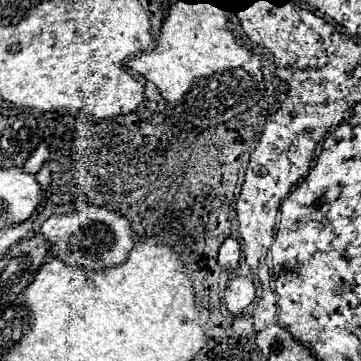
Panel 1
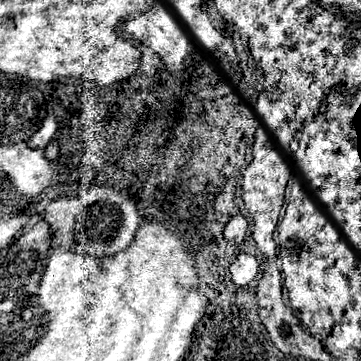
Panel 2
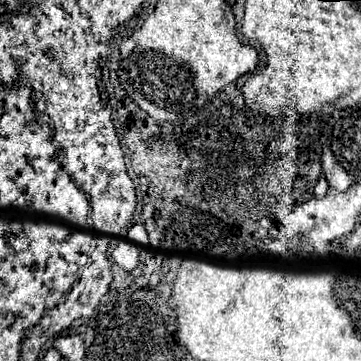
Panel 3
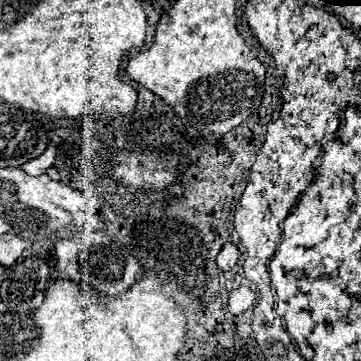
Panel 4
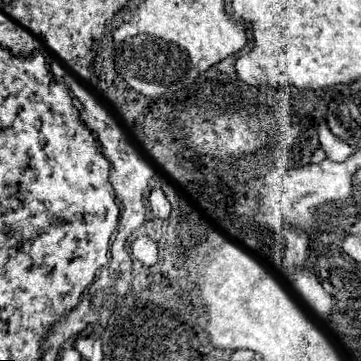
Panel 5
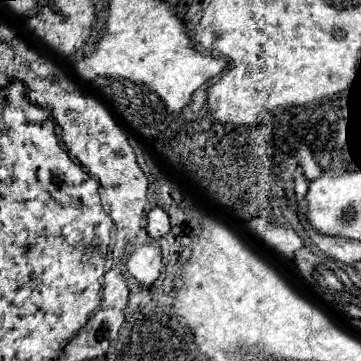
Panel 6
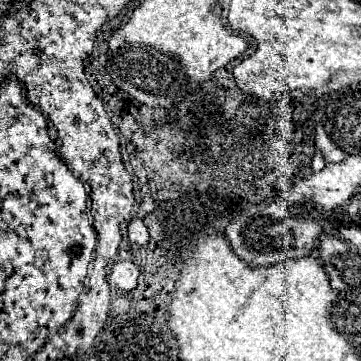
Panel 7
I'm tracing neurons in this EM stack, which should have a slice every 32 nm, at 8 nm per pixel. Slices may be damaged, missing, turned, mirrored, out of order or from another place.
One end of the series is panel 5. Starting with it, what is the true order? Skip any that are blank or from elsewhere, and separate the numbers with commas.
5, 4, 3, 7, 2, 1, 6

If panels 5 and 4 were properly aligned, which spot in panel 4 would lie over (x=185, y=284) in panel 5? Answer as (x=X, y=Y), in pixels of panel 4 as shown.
(x=197, y=332)

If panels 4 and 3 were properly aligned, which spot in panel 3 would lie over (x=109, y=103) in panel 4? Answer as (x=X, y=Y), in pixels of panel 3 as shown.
(x=269, y=96)

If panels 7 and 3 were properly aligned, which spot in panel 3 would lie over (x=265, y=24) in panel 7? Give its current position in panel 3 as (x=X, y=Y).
(x=277, y=38)

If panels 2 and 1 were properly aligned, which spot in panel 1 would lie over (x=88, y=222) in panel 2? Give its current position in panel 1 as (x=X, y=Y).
(x=84, y=242)

